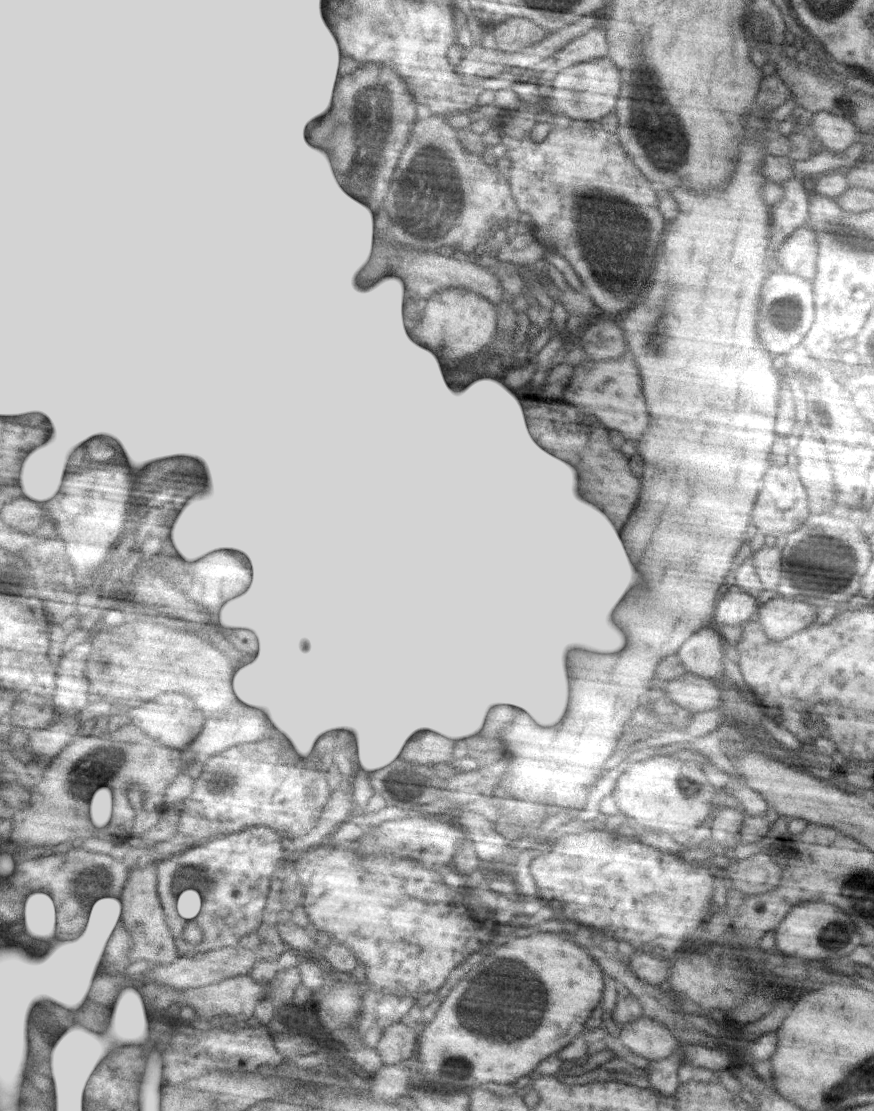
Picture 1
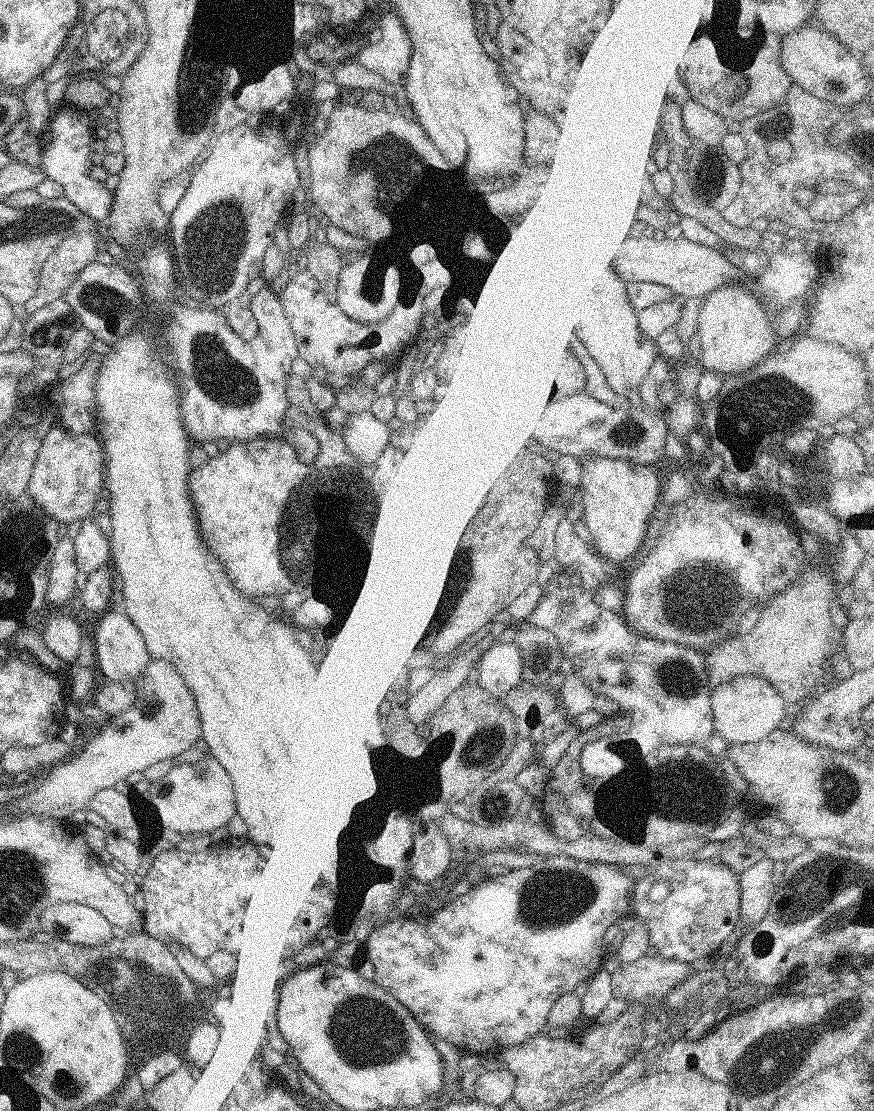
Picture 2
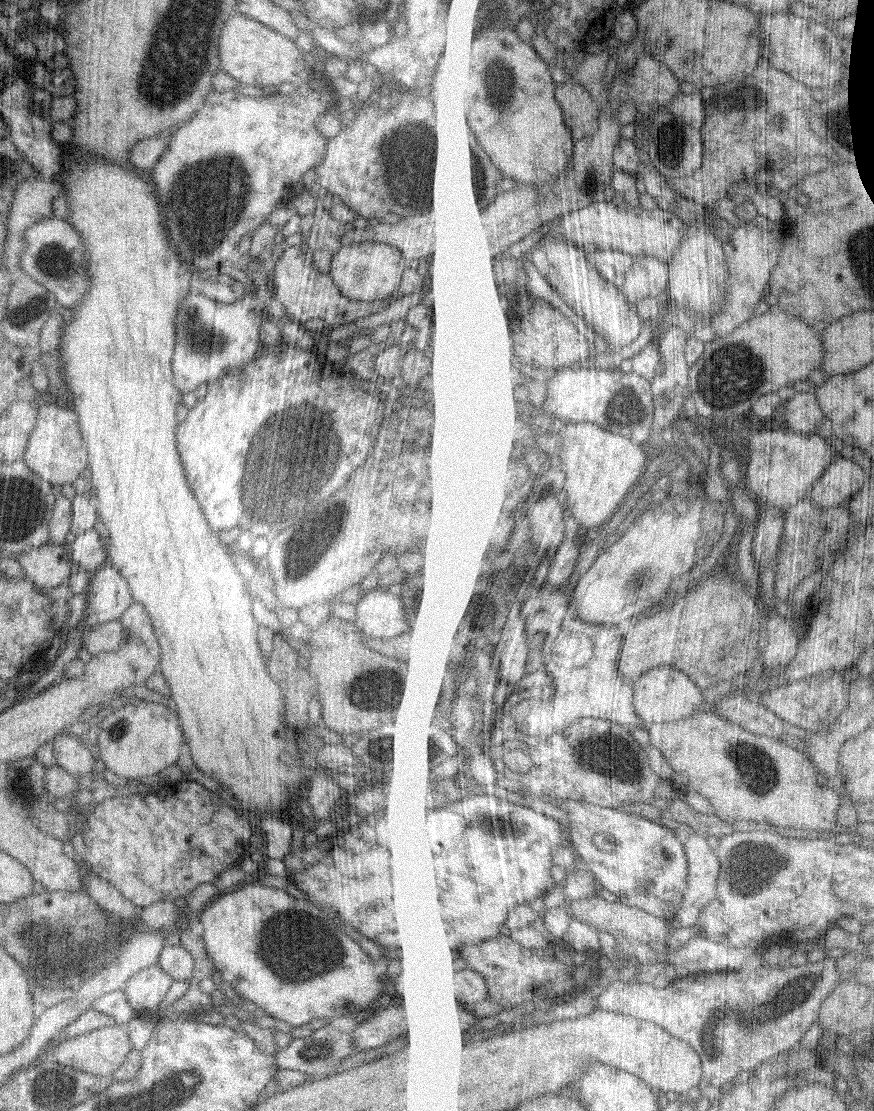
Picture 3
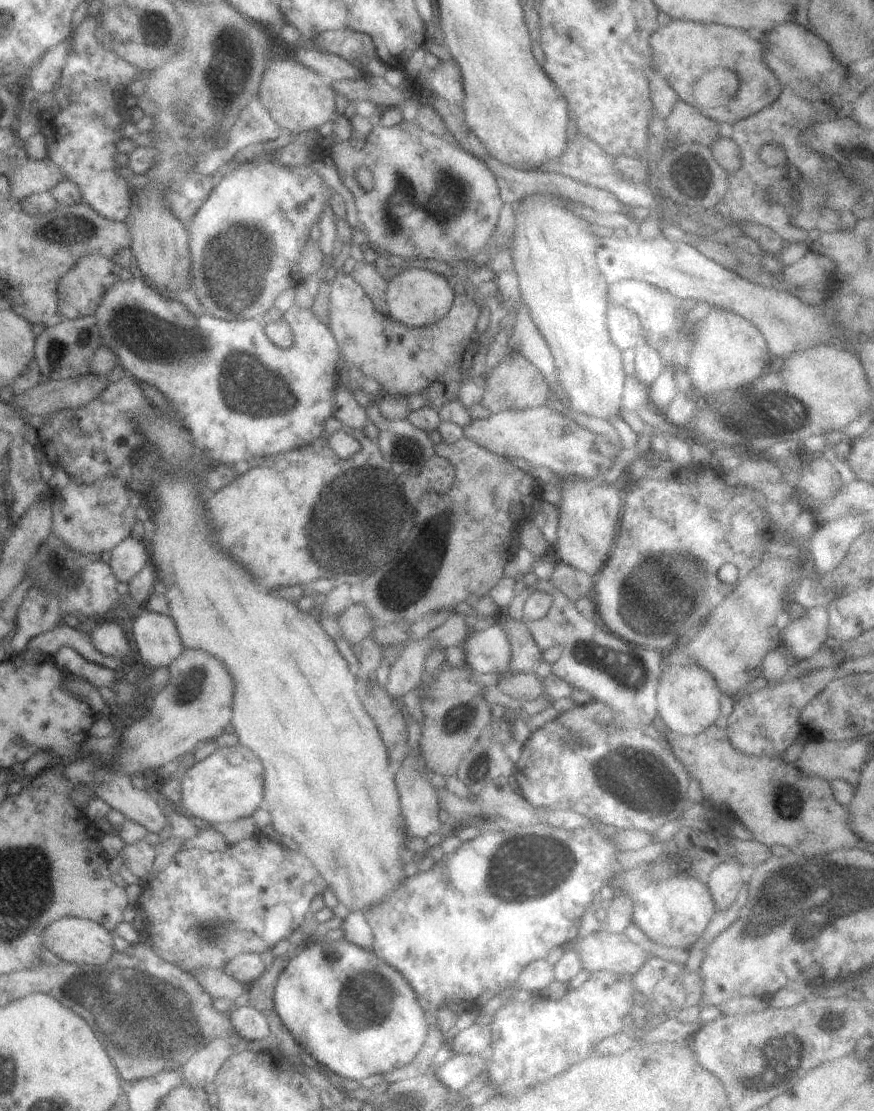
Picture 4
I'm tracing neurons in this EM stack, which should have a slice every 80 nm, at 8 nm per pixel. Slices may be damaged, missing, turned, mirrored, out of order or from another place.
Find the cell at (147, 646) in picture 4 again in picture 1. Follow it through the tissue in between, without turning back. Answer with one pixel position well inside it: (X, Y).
(702, 655)

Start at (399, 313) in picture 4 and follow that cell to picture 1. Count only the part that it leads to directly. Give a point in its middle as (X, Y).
(457, 323)

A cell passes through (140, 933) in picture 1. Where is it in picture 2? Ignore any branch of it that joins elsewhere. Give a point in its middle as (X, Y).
(754, 880)

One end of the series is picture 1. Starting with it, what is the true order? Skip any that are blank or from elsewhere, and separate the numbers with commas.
1, 3, 2, 4

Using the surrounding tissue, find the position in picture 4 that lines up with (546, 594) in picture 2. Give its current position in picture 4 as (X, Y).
(521, 591)

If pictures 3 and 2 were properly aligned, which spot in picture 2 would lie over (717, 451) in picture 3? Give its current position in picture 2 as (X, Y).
(749, 484)

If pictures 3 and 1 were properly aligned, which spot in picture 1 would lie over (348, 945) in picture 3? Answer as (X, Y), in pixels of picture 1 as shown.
(457, 1000)

